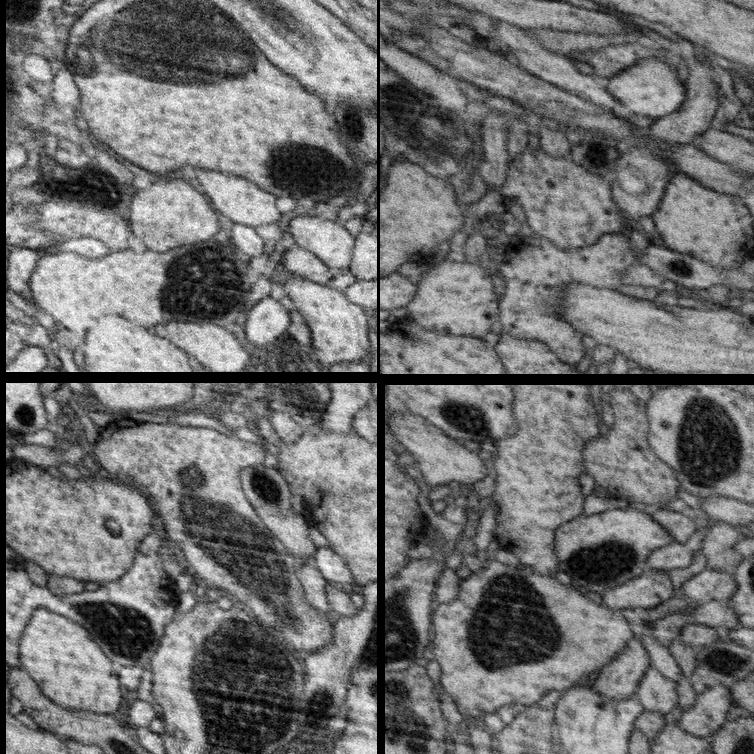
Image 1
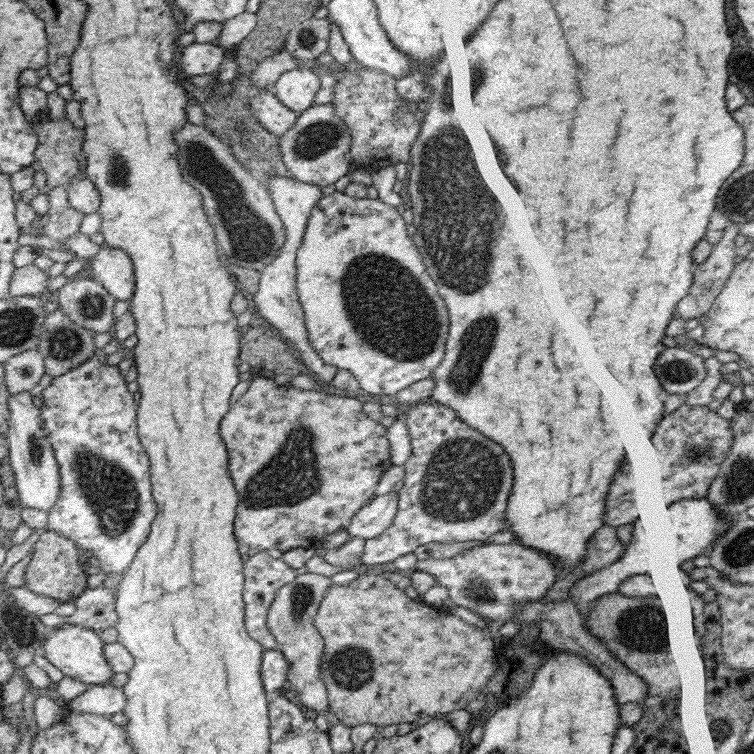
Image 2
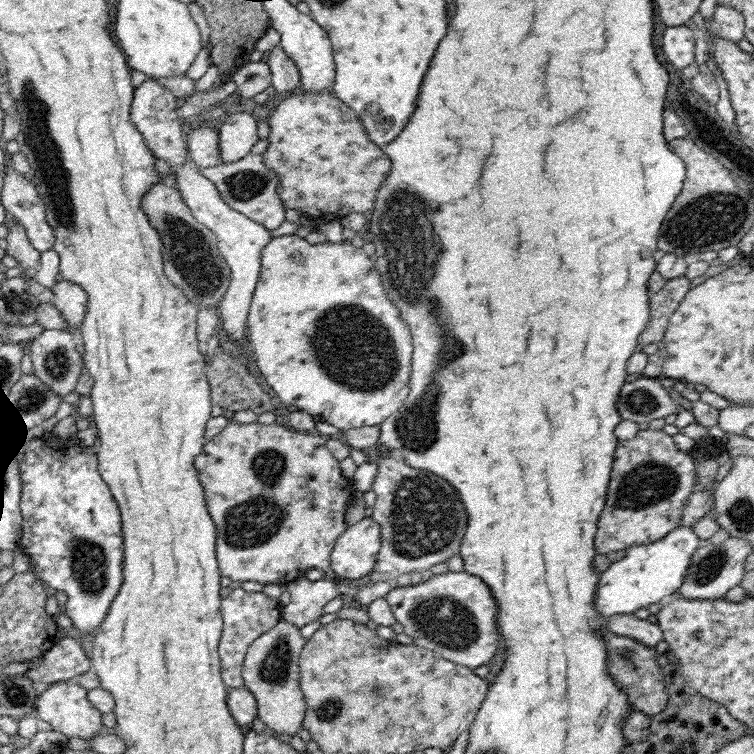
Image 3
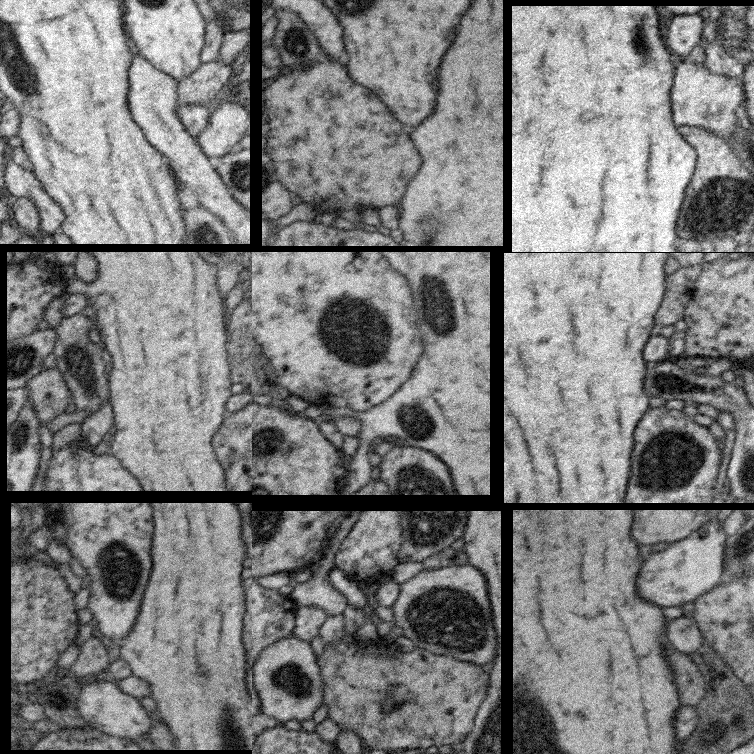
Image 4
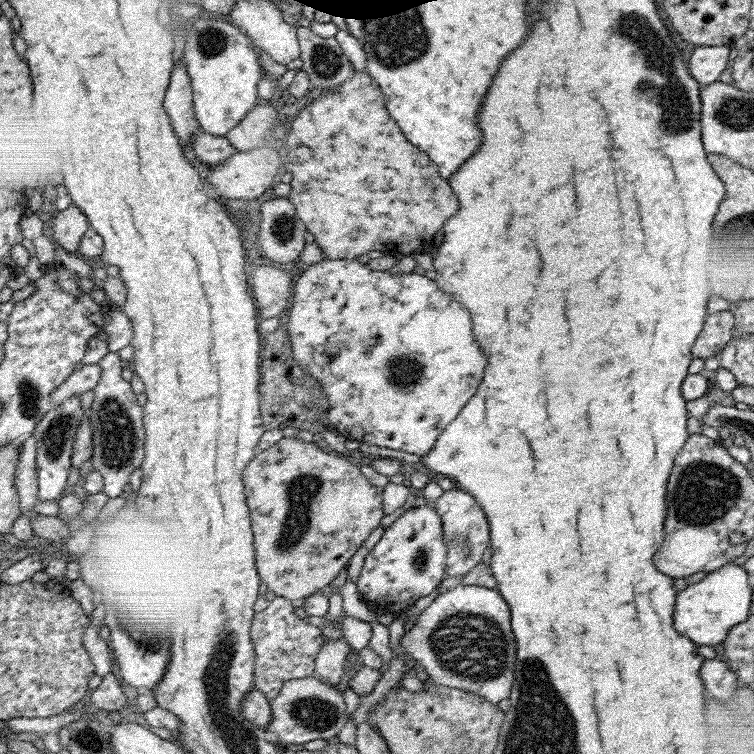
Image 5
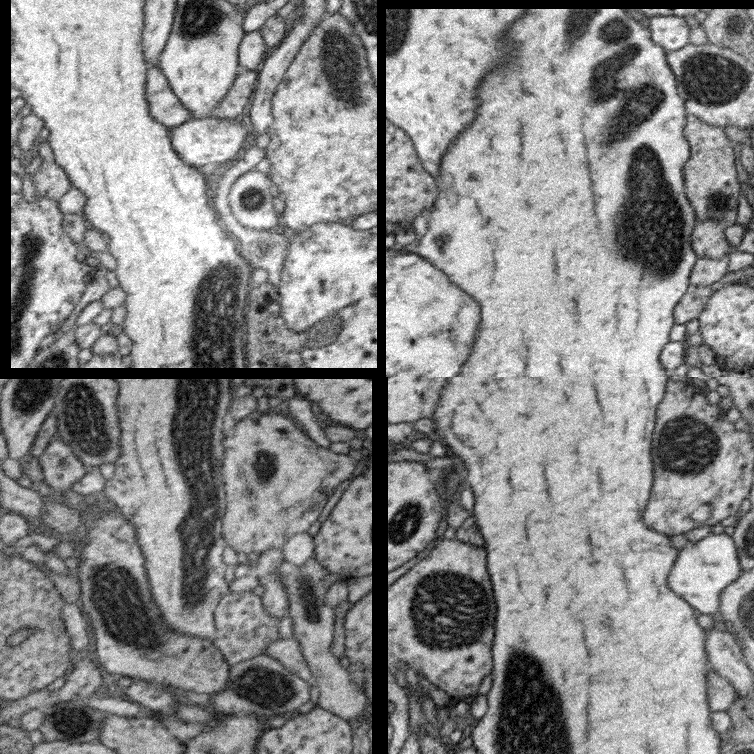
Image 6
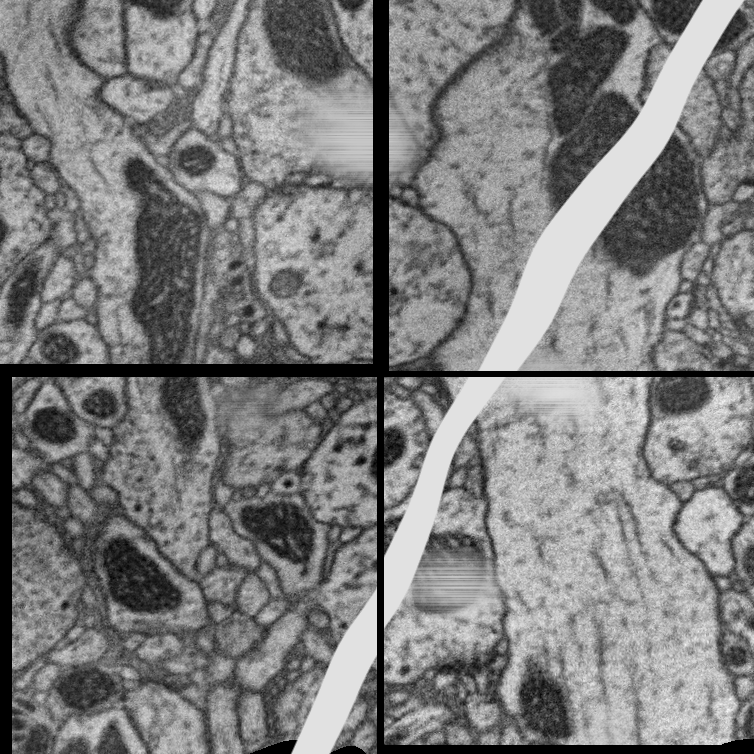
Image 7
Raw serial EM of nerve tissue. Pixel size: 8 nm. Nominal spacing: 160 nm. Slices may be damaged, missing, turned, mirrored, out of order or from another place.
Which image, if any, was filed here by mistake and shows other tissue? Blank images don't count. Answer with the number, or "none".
1

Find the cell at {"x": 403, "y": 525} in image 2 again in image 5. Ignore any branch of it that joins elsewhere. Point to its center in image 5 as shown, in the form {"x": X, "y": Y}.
{"x": 468, "y": 532}

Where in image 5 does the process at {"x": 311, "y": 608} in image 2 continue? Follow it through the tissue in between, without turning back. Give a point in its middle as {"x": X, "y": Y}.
{"x": 308, "y": 710}

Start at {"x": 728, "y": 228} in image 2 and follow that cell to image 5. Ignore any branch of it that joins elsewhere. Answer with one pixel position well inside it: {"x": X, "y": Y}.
{"x": 717, "y": 330}

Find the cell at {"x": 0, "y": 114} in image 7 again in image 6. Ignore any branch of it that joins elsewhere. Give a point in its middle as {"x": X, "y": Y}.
{"x": 52, "y": 180}

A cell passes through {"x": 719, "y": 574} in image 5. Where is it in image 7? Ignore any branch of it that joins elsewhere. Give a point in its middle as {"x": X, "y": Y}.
{"x": 704, "y": 524}

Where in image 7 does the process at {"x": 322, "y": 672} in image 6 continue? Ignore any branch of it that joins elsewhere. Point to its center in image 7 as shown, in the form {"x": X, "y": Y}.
{"x": 288, "y": 537}

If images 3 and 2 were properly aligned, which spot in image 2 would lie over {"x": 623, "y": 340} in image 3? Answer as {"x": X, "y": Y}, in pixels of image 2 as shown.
{"x": 676, "y": 306}

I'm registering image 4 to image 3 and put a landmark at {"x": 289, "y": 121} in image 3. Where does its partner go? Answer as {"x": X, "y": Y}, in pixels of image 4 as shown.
{"x": 304, "y": 105}

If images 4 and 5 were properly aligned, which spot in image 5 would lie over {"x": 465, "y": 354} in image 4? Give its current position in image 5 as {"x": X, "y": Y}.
{"x": 509, "y": 397}

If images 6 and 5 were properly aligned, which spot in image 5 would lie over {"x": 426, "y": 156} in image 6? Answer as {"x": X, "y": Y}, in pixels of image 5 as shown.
{"x": 453, "y": 182}

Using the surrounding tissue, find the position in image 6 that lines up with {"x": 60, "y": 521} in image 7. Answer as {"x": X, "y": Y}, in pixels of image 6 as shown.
{"x": 69, "y": 564}

